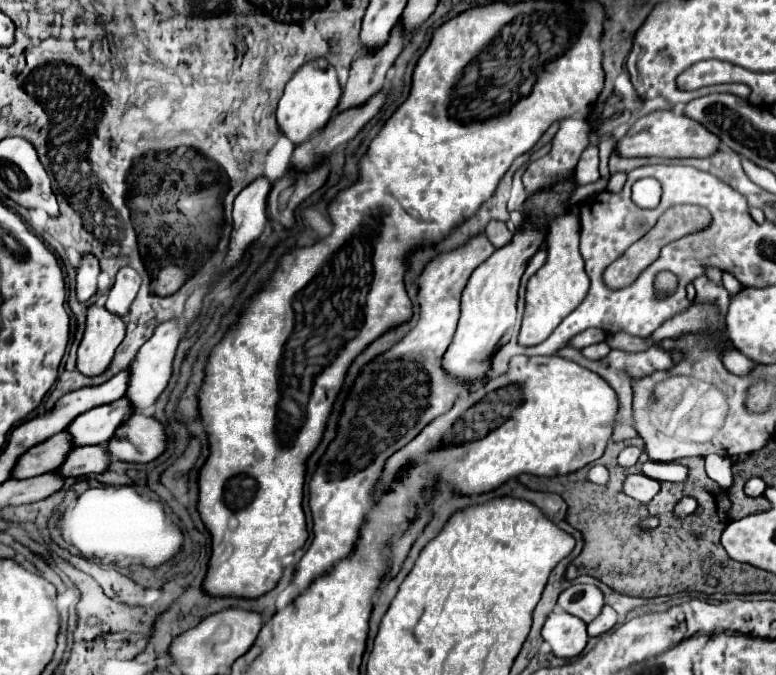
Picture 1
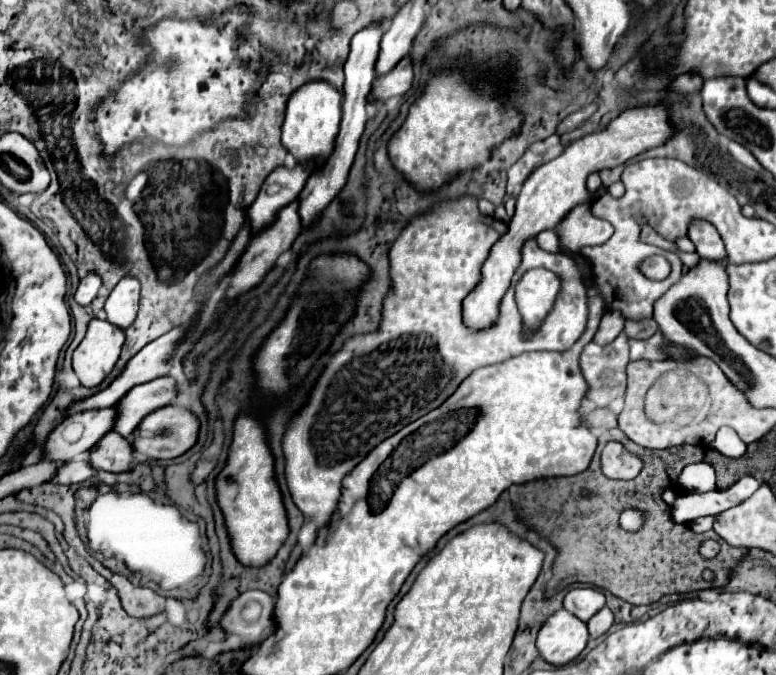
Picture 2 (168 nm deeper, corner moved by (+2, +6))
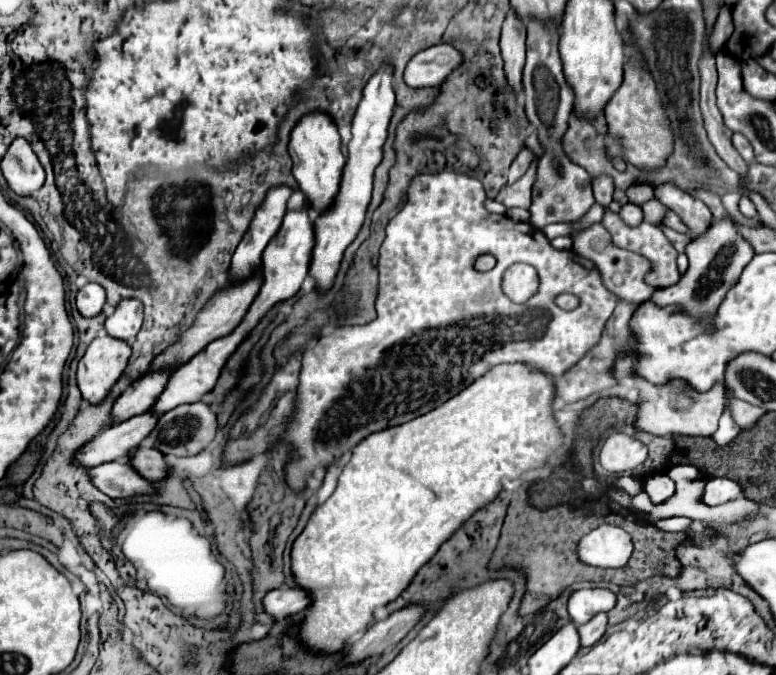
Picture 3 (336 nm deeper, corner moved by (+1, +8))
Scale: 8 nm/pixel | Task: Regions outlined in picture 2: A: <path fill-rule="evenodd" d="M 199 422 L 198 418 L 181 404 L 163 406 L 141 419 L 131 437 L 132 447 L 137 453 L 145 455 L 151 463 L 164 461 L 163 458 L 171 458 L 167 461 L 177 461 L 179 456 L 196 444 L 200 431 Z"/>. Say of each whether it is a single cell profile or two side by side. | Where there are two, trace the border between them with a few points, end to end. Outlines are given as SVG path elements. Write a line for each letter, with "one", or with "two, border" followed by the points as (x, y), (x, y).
A: one

